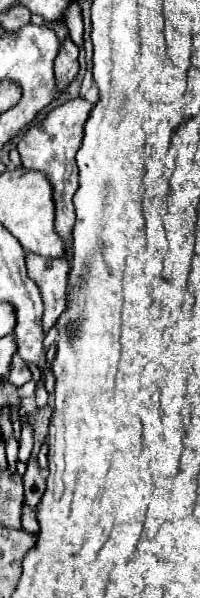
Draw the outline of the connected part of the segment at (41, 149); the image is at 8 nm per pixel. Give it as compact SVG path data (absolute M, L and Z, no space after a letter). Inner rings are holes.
M84 98L70 100L70 102L62 104L62 106L58 106L56 110L52 110L42 122L32 126L16 146L18 152L20 152L22 166L26 170L44 172L50 178L50 182L54 186L54 202L56 202L56 230L64 240L68 240L68 234L72 234L72 228L74 228L72 196L78 190L76 152L78 152L78 148L82 144L84 124L86 124L86 120L90 116L90 110L92 110L92 104L86 102Z

